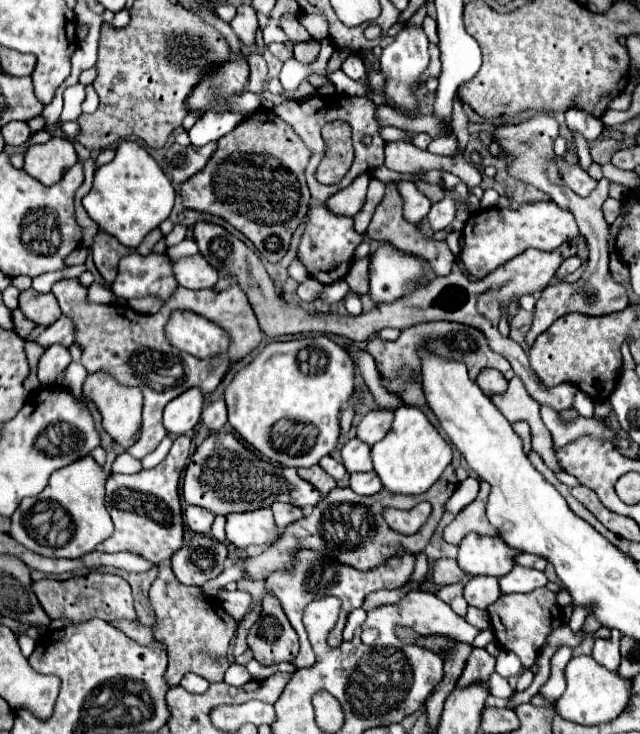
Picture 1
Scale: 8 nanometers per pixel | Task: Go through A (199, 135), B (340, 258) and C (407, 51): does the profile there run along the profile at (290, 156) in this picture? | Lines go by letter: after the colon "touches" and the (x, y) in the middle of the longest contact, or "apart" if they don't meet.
A: touches (233, 128)
B: touches (307, 210)
C: apart

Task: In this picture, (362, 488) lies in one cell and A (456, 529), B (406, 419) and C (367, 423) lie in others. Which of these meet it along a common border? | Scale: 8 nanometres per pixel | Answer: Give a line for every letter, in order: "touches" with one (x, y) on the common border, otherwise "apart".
A: apart
B: touches (379, 478)
C: apart

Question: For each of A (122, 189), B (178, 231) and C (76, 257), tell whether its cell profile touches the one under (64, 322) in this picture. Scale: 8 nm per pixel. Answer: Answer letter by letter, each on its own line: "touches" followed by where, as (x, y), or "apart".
A: apart
B: apart
C: apart

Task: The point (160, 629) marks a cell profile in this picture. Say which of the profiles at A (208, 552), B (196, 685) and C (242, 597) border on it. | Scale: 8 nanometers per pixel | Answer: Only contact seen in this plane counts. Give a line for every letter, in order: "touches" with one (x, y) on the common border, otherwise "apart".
A: touches (179, 580)
B: touches (196, 674)
C: touches (226, 611)

